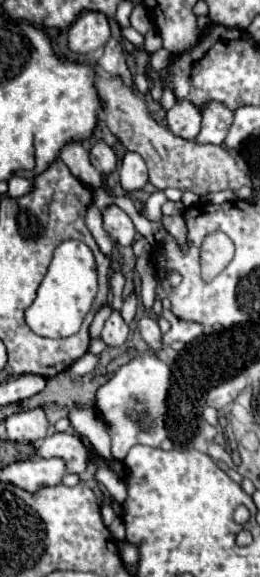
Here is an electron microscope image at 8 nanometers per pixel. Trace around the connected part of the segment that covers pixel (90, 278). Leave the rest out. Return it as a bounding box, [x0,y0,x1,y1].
[25,240,97,339]

